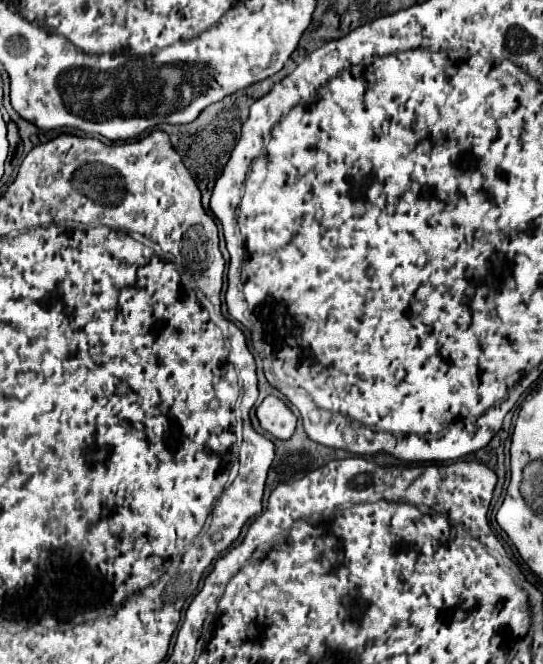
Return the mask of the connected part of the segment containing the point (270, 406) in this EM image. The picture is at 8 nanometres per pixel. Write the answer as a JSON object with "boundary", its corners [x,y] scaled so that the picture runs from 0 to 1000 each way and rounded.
{"boundary":[[[492,596],[481,605],[481,611],[473,614],[473,630],[481,645],[514,663],[536,660],[547,636],[543,623],[525,611],[525,605],[506,596]]]}

